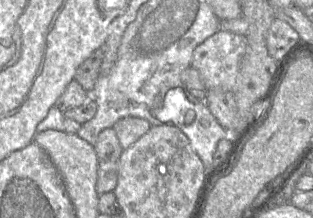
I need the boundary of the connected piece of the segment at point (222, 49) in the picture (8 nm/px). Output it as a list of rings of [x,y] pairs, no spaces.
[[[220,29],[195,48],[191,67],[199,72],[207,91],[210,89],[221,89],[232,92],[246,48],[246,35],[239,35]]]

